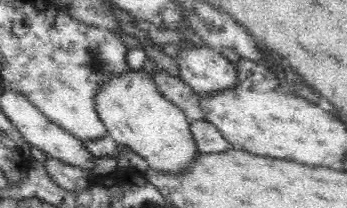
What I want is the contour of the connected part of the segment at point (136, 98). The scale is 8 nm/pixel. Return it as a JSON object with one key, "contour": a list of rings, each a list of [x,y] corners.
{"contour":[[[145,71],[113,75],[98,88],[95,98],[97,115],[111,138],[145,158],[149,167],[165,173],[182,173],[199,152],[186,113],[163,95]]]}

